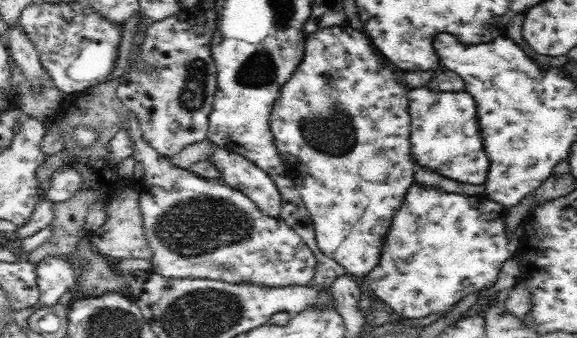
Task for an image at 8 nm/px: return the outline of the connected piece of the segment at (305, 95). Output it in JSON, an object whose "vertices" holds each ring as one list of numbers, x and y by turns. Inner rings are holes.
{"vertices":[[345,24,323,28,307,35,306,42,304,42,302,63,298,65,292,77,280,89,278,100,274,103,274,108,272,113,270,113,270,129,272,129,272,134,274,134,274,143,278,148,278,152,280,152,280,156,286,162,286,173,284,175,292,178,307,210,310,212,310,217,315,227,318,247,324,252,324,255,327,255,330,259,335,259,342,267,346,268,346,273,349,275,365,277,380,263,382,247,384,247,385,238,388,236,388,231,390,231,392,219,398,213,400,205,404,203,404,197,406,197,408,189,414,183,414,173,416,173,417,166,411,156,411,143,409,140,411,117,408,111,408,107,410,107,408,90,408,87,400,85,397,72,389,65,386,67,384,61,379,59,375,46,370,39]]}

